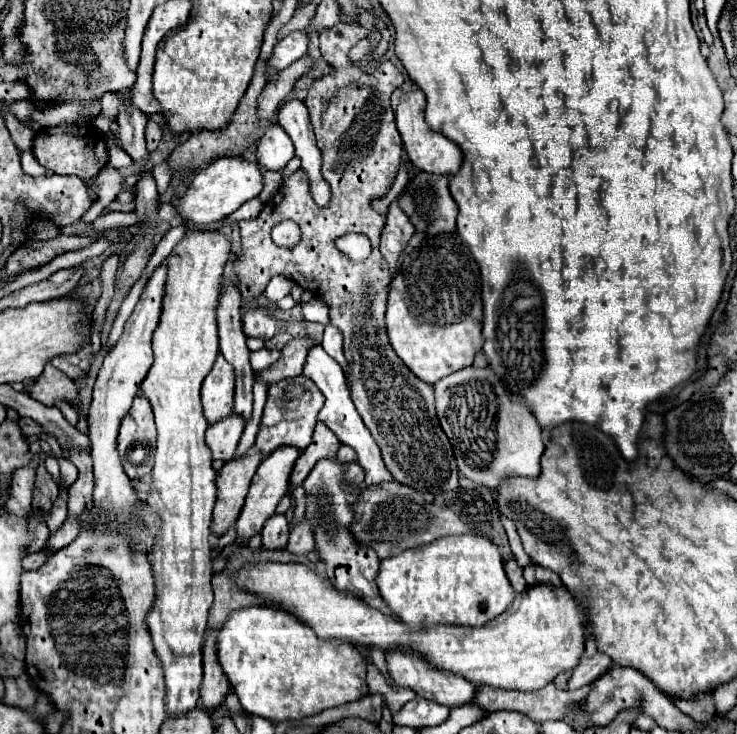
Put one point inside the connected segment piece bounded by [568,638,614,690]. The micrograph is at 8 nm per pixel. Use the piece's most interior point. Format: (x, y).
(593, 663)

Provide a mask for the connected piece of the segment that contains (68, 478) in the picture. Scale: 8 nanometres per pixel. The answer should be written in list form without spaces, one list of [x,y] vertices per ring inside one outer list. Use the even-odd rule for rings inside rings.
[[[54,439],[54,447],[51,449],[54,450],[52,451],[52,453],[59,463],[62,485],[63,486],[72,485],[78,478],[79,475],[78,469],[76,468],[76,466],[74,466],[74,464],[72,464],[72,462],[66,460],[62,456],[61,448],[55,439]]]

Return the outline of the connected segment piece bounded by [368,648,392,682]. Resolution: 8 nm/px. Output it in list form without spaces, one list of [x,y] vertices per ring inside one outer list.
[[[368,648],[368,656],[370,656],[370,660],[372,660],[372,664],[392,682],[392,678],[390,678],[390,674],[388,674],[388,670],[386,670],[386,658],[384,658],[384,652],[382,650],[378,650],[378,648]]]

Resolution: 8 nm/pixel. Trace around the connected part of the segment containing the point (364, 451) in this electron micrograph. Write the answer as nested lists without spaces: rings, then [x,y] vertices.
[[[314,346],[314,348],[310,348],[310,352],[308,352],[308,356],[306,356],[304,376],[310,378],[310,380],[318,386],[318,390],[324,394],[324,398],[326,398],[322,410],[318,412],[318,420],[324,422],[324,424],[338,436],[338,440],[340,440],[342,444],[348,444],[348,446],[352,446],[352,448],[358,452],[358,464],[362,466],[362,470],[364,470],[364,474],[366,474],[366,478],[364,478],[366,486],[380,486],[380,484],[384,484],[384,482],[392,482],[394,478],[390,476],[386,464],[382,464],[382,456],[380,456],[378,444],[374,442],[372,434],[368,432],[368,428],[364,426],[358,410],[356,410],[354,404],[352,404],[350,390],[348,390],[348,386],[346,386],[346,378],[344,378],[342,366],[340,366],[332,356],[328,356],[328,354],[322,350],[322,346]]]

